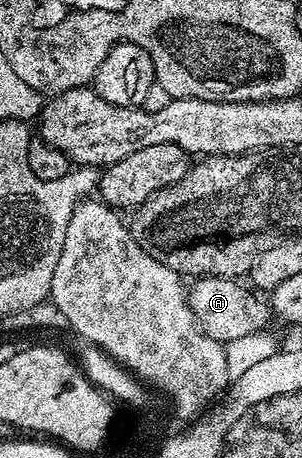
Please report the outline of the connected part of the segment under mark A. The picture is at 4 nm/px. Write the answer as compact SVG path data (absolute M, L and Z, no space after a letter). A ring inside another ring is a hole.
M200 277L189 286L190 310L212 339L223 343L235 341L244 335L263 332L269 326L266 324L272 321L269 304L263 298L261 301L253 288L245 289L242 284L241 280L232 277Z

